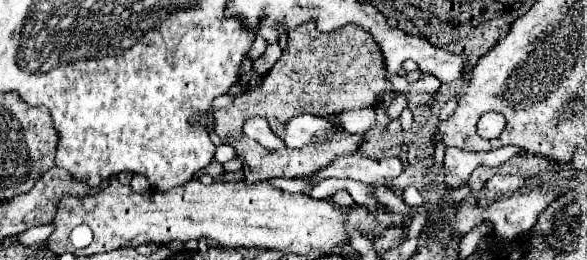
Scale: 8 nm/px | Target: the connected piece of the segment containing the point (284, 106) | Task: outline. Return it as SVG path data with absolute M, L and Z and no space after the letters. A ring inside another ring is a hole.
M307 22L287 30L287 46L275 66L263 76L257 88L235 98L233 106L215 110L215 134L225 142L243 136L243 124L249 118L265 118L271 130L281 136L281 128L299 114L339 116L347 110L375 106L381 94L395 92L385 78L383 54L369 32L347 24L337 32L321 32L317 24Z

